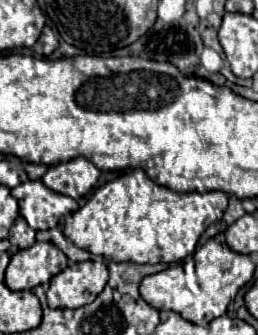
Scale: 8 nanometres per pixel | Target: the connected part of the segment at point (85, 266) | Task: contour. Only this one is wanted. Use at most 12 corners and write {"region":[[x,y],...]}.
{"region":[[78,262],[50,280],[50,308],[76,310],[108,282],[104,262]]}

